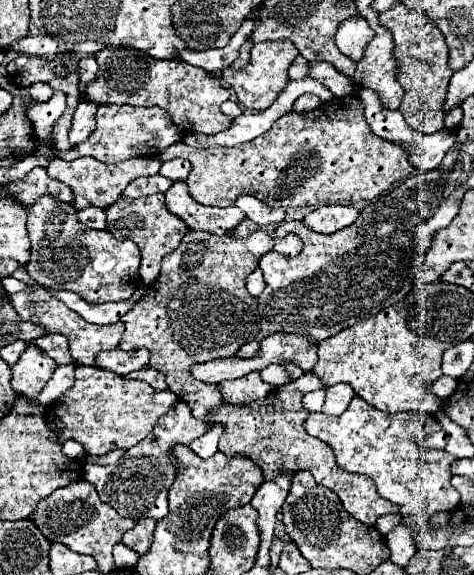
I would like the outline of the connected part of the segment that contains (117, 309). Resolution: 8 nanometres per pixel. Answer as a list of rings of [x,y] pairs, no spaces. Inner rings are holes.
[[[142,286],[142,288],[138,288],[134,292],[134,296],[130,300],[106,302],[106,304],[90,304],[86,300],[80,300],[80,296],[76,292],[70,292],[70,290],[54,290],[54,288],[46,288],[46,290],[54,298],[62,300],[68,308],[78,312],[84,320],[88,320],[92,324],[114,324],[114,322],[118,322],[136,304],[136,300],[144,294],[144,286]]]

